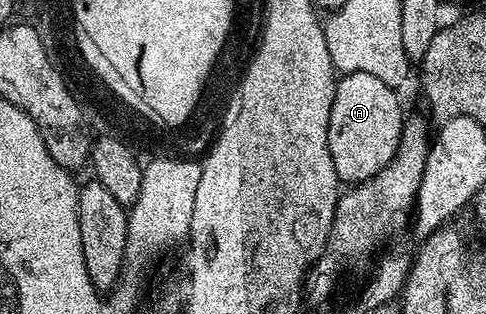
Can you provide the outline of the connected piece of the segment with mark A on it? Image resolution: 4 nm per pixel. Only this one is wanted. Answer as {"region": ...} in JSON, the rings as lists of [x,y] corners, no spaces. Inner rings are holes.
{"region":[[[366,71],[345,73],[337,80],[334,103],[330,107],[328,146],[330,159],[334,159],[334,171],[341,182],[358,185],[378,175],[378,171],[394,159],[406,116],[395,92],[399,93],[392,85],[382,83],[382,79],[366,75]]]}

